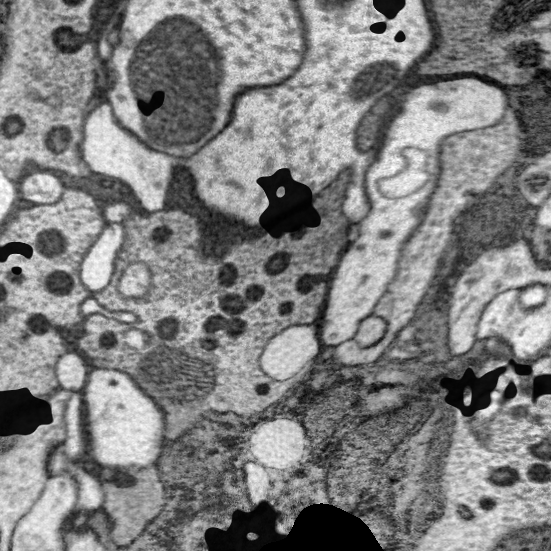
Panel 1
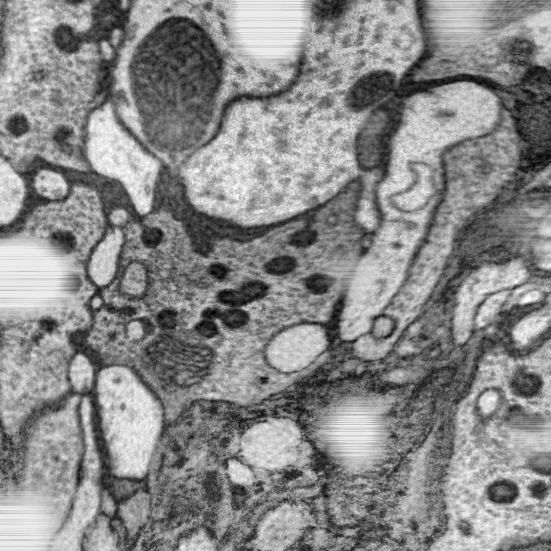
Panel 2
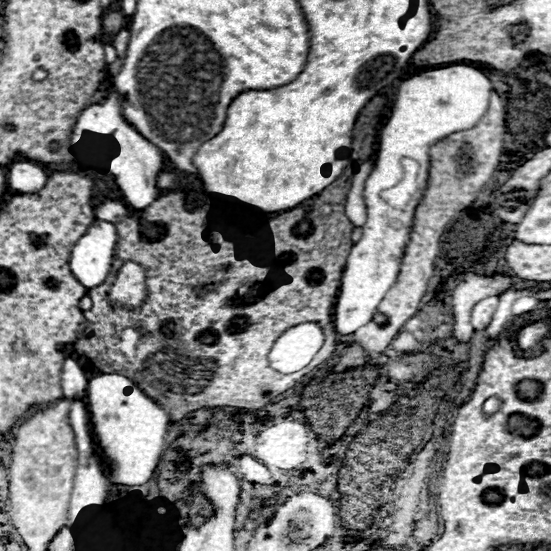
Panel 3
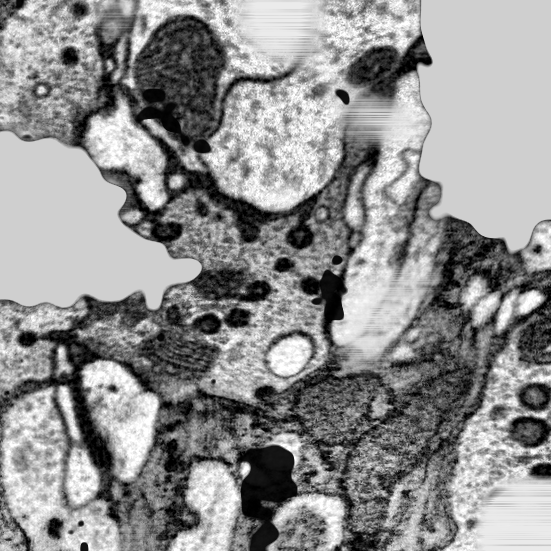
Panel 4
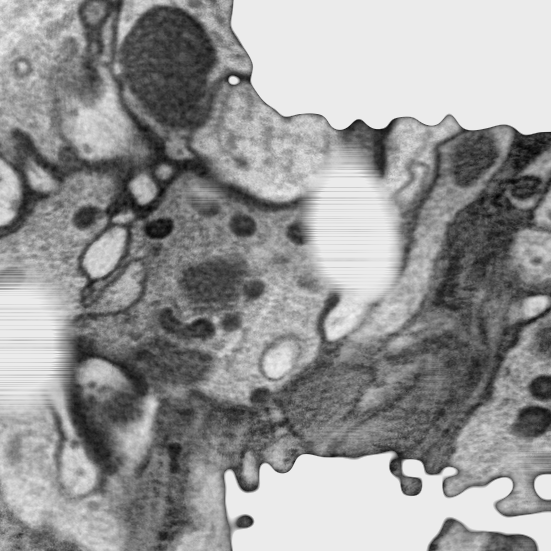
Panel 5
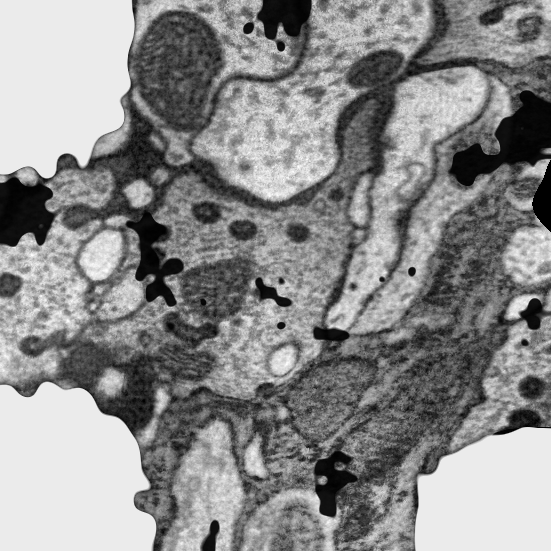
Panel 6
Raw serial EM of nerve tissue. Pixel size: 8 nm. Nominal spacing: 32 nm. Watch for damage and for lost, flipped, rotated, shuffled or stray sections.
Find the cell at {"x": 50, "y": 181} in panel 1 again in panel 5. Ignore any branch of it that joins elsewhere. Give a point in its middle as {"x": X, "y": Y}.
{"x": 40, "y": 179}

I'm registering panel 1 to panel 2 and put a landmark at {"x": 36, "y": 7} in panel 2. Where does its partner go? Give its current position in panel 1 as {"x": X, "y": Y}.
{"x": 35, "y": 8}

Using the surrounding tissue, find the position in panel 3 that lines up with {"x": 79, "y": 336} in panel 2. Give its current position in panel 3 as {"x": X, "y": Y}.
{"x": 69, "y": 342}

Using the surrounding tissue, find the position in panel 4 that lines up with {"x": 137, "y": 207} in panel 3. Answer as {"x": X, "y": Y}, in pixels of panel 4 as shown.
{"x": 154, "y": 209}

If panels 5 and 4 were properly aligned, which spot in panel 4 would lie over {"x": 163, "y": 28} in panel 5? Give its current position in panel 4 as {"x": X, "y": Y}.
{"x": 175, "y": 36}

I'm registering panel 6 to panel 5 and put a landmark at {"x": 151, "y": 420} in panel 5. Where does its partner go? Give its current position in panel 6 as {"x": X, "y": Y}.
{"x": 158, "y": 421}

